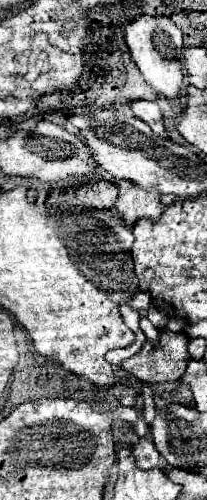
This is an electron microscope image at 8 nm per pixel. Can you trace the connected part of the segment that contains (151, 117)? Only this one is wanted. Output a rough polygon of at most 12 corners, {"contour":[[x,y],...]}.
{"contour":[[134,99],[136,117],[156,135],[168,137],[158,103]]}

